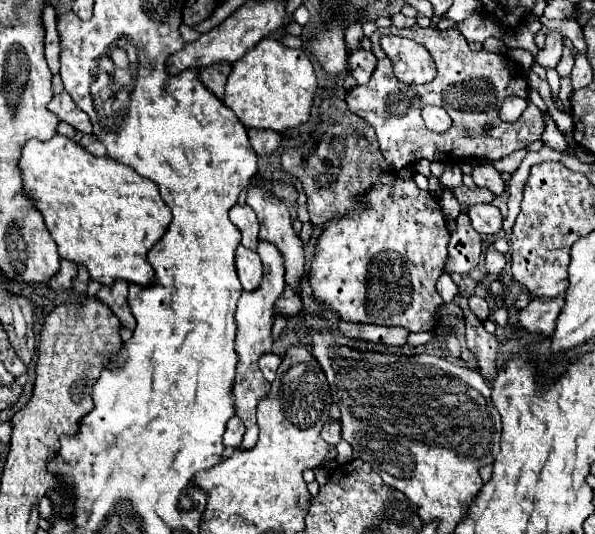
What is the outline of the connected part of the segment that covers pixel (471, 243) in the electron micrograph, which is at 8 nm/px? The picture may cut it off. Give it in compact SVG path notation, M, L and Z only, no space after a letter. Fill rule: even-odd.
M461 212L457 218L457 230L451 232L445 272L469 274L479 264L479 258L481 258L481 236L473 230L467 214Z

